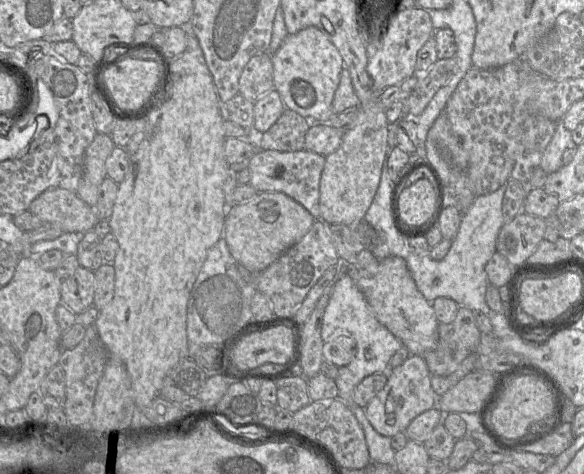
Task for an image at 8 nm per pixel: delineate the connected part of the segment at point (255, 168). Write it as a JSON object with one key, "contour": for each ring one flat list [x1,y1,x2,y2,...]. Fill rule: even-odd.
{"contour":[[259,149,247,165,249,184,258,192,282,192,300,203,315,219,321,219,319,187,325,157,306,149,292,152]]}

